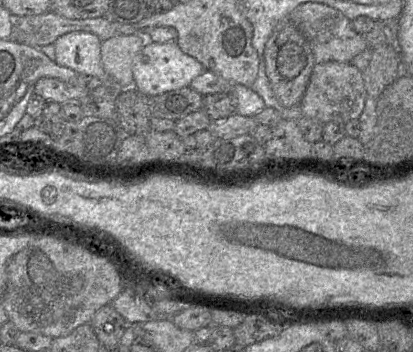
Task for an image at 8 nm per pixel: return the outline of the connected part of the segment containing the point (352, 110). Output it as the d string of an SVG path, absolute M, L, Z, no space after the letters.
M329 61L314 65L300 106L305 117L313 118L323 124L327 122L345 124L360 117L365 107L366 98L367 93L362 72L351 62Z

